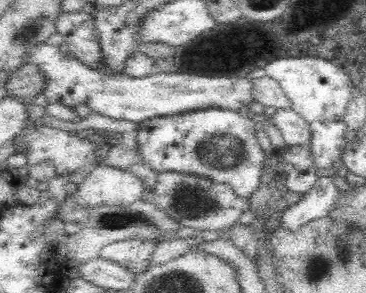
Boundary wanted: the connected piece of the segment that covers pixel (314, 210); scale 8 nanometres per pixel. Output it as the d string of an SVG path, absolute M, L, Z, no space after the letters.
M318 177L315 185L303 195L299 202L287 206L282 211L280 227L297 231L306 223L327 217L334 210L336 202L342 198L333 177Z

